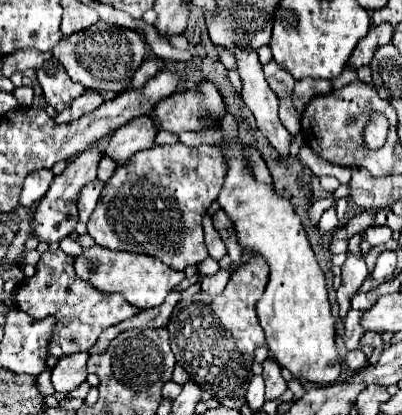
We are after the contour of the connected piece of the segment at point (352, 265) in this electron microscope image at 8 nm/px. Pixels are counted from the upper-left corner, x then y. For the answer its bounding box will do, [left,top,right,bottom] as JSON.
[338,251,368,319]

